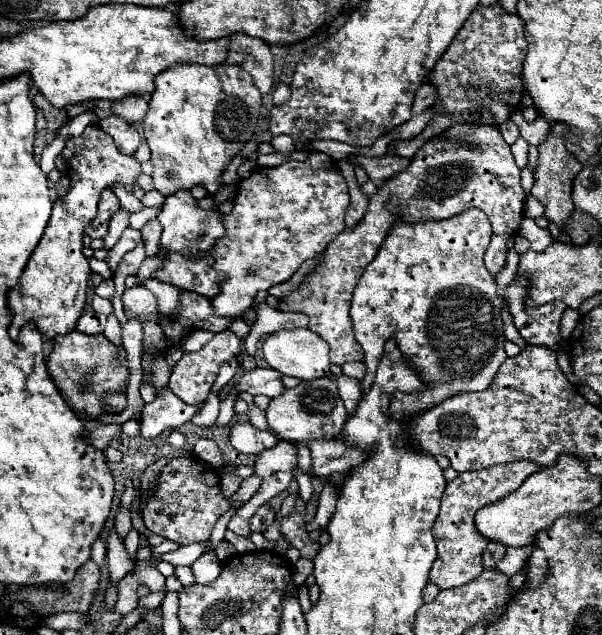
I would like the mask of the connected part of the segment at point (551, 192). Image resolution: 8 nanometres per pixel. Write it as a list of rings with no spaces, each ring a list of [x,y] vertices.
[[[552,126],[548,138],[544,144],[538,146],[540,158],[538,158],[538,168],[536,168],[536,182],[532,188],[532,196],[538,198],[544,206],[546,206],[546,218],[550,222],[556,222],[560,228],[564,226],[564,220],[568,220],[568,216],[574,210],[572,204],[572,182],[576,178],[576,174],[582,170],[582,164],[564,148],[564,126]]]

